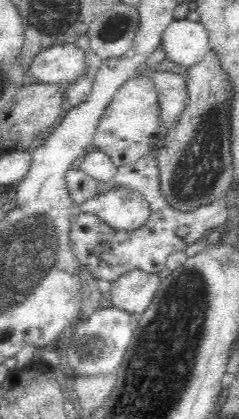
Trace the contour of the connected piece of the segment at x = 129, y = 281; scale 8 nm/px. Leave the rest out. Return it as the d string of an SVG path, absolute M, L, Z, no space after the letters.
M132 268L117 277L111 285L112 306L139 316L155 296L160 277L157 273Z

